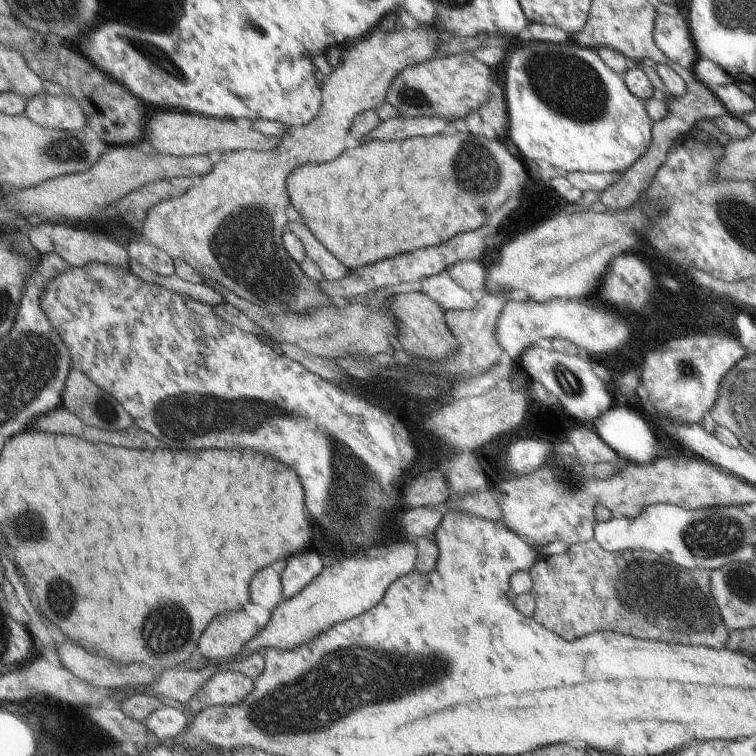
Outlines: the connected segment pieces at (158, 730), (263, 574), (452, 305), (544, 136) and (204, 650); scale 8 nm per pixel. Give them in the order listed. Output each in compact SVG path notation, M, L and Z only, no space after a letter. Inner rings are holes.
M169 702L160 710L156 710L146 719L148 728L152 734L155 734L159 740L166 744L175 740L176 736L187 728L187 717L182 712L181 707Z
M264 568L254 574L250 584L250 600L261 604L270 612L284 600L281 591L281 575L274 568Z
M448 274L425 278L419 290L446 309L468 311L474 306L470 292L458 286Z
M526 39L521 44L513 46L512 54L508 56L508 66L504 76L504 97L507 108L507 134L510 140L518 147L523 161L536 162L540 166L552 166L560 170L563 174L569 172L617 172L624 174L634 166L635 162L647 154L647 150L652 146L654 122L646 112L645 102L637 99L631 93L626 80L610 69L598 56L597 50L581 47L573 41L566 44L554 44L536 42Z
M244 610L218 614L208 628L202 632L198 650L205 659L220 662L227 658L233 660L241 653L241 648L258 632L254 618Z

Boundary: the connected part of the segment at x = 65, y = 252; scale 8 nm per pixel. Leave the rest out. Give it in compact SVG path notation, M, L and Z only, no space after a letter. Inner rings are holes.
M58 222L47 225L57 252L72 266L100 263L130 271L132 254L126 247L106 239L93 229L78 230L73 224Z

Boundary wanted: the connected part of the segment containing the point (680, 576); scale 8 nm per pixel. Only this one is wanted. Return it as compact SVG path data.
M592 538L568 545L567 551L562 554L540 555L530 574L533 580L530 593L535 598L535 621L563 639L574 640L596 630L626 634L626 630L632 630L632 626L636 626L636 630L640 630L640 638L660 640L662 643L697 647L702 645L716 650L728 650L733 642L733 628L727 625L719 603L712 594L709 571L680 568L672 561L662 560L645 550L628 549L611 553Z

